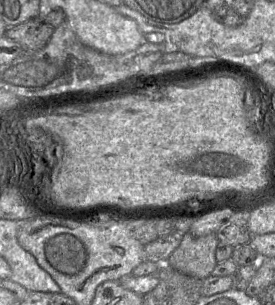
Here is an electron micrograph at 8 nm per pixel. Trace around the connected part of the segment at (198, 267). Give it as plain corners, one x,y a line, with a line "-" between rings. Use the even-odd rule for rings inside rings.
188,232
183,235
180,245
169,256
165,266
204,280
217,264
215,251
218,242
215,233
194,236

